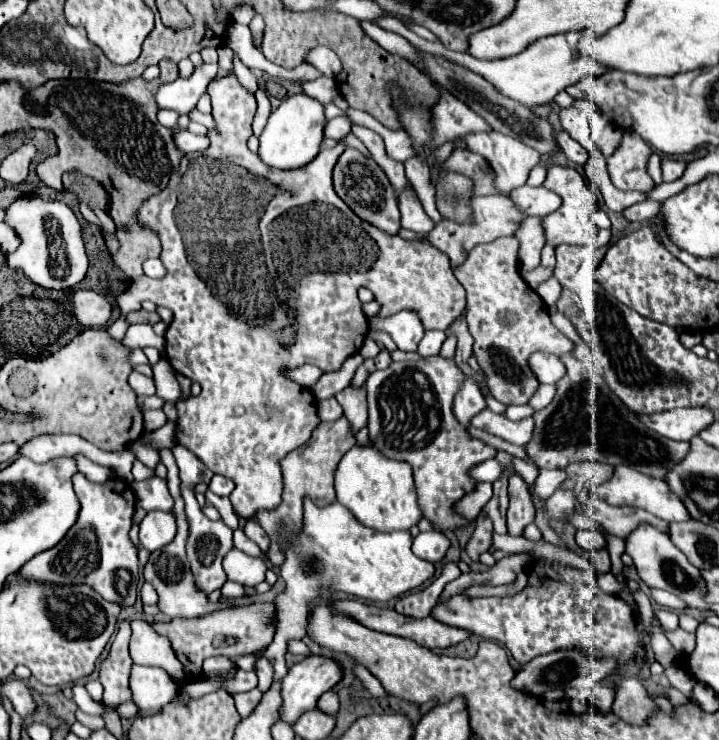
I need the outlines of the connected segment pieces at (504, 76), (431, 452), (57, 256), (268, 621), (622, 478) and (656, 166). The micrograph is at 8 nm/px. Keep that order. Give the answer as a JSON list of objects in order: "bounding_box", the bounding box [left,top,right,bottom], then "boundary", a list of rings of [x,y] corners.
[{"bounding_box":[377,14,609,107],"boundary":[[[388,14],[378,19],[377,25],[385,30],[395,32],[405,39],[407,39],[417,49],[423,49],[431,55],[441,55],[447,57],[455,63],[463,63],[467,69],[479,73],[485,81],[489,81],[501,95],[517,101],[519,105],[523,107],[537,107],[537,105],[547,105],[553,101],[553,97],[563,91],[565,87],[573,85],[575,81],[579,81],[581,77],[587,77],[587,75],[599,75],[599,73],[605,73],[609,71],[607,67],[601,67],[597,65],[597,61],[591,61],[587,57],[581,57],[577,53],[577,41],[585,35],[589,37],[595,37],[595,33],[591,31],[583,31],[583,33],[563,33],[563,35],[551,35],[551,37],[543,37],[543,39],[537,39],[535,43],[531,43],[523,53],[519,55],[513,55],[513,57],[507,57],[507,59],[497,59],[497,61],[485,61],[483,59],[475,59],[467,53],[455,52],[446,49],[440,42],[430,42],[422,39],[406,26],[400,22],[397,18]]]},{"bounding_box":[365,355,495,531],"boundary":[[[431,355],[419,361],[391,363],[383,371],[373,371],[365,383],[369,439],[385,457],[411,463],[423,515],[431,519],[439,531],[467,525],[467,521],[457,517],[451,507],[475,487],[475,481],[467,471],[495,455],[493,447],[467,437],[453,417],[453,397],[463,381],[465,375],[453,359]]]},{"bounding_box":[5,197,87,291],"boundary":[[[23,197],[5,209],[5,223],[21,241],[15,253],[5,255],[9,269],[22,270],[35,285],[43,289],[61,291],[83,281],[87,273],[87,253],[81,239],[81,225],[65,203]]]},{"bounding_box":[151,603,277,671],"boundary":[[[251,603],[235,609],[213,611],[205,617],[195,617],[195,619],[177,617],[173,621],[155,621],[151,625],[157,633],[169,637],[171,647],[177,659],[185,665],[185,669],[193,667],[197,671],[201,667],[201,661],[207,657],[215,657],[215,655],[237,657],[237,655],[265,651],[277,631],[277,607],[275,603]]]},{"bounding_box":[593,465,689,523],"boundary":[[[619,465],[615,467],[615,477],[611,477],[611,481],[599,485],[593,489],[593,493],[597,497],[603,497],[607,503],[611,505],[629,505],[629,507],[637,507],[637,509],[645,509],[649,513],[653,513],[655,517],[671,523],[671,521],[687,521],[689,519],[689,511],[683,505],[683,501],[669,489],[669,485],[663,479],[655,479],[649,477],[645,473],[639,473],[631,467]]]},{"bounding_box":[647,153,661,183],"boundary":[[[657,153],[651,155],[651,161],[649,161],[647,169],[649,169],[653,181],[655,181],[655,183],[661,183],[661,157],[659,157]]]}]

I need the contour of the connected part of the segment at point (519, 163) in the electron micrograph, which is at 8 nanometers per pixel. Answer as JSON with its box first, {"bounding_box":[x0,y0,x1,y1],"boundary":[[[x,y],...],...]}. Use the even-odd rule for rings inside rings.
{"bounding_box":[463,133,539,195],"boundary":[[[473,133],[463,137],[469,151],[487,159],[495,173],[493,185],[501,195],[509,195],[515,187],[525,185],[529,171],[539,163],[539,153],[521,141],[503,133]]]}

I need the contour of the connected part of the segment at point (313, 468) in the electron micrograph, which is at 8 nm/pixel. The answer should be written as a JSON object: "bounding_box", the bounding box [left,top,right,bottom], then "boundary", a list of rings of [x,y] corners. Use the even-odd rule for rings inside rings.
{"bounding_box":[257,417,355,537],"boundary":[[[339,417],[337,421],[331,421],[331,423],[319,423],[315,427],[311,439],[303,447],[287,453],[287,457],[281,461],[283,481],[285,481],[283,503],[273,511],[259,511],[257,513],[257,521],[267,531],[269,537],[271,537],[271,533],[275,533],[275,525],[279,525],[279,517],[287,517],[287,521],[299,521],[303,497],[311,497],[319,507],[335,501],[333,473],[337,469],[339,457],[343,457],[343,453],[347,453],[347,449],[351,449],[353,445],[355,445],[355,435],[349,429],[347,417]]]}

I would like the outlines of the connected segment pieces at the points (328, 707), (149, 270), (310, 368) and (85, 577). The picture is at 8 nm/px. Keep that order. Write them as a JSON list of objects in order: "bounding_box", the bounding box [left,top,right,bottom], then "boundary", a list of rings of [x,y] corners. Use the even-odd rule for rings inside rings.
[{"bounding_box":[317,689,339,715],"boundary":[[[331,689],[327,693],[323,693],[317,701],[317,709],[327,713],[327,715],[335,715],[337,709],[339,709],[339,699],[337,699],[337,693]]]},{"bounding_box":[143,259,165,279],"boundary":[[[147,259],[143,263],[143,271],[147,277],[153,277],[153,279],[159,279],[165,275],[165,267],[163,267],[161,259]]]},{"bounding_box":[285,364,323,387],"boundary":[[[310,364],[295,367],[295,369],[287,369],[287,371],[285,371],[287,379],[291,379],[291,381],[303,385],[303,387],[311,387],[322,374],[323,372],[319,367]]]},{"bounding_box":[17,473,139,607],"boundary":[[[81,473],[73,477],[73,489],[81,501],[79,521],[69,529],[67,537],[63,537],[63,541],[55,545],[55,549],[49,549],[47,553],[39,553],[39,557],[33,557],[27,565],[19,569],[17,575],[23,581],[35,581],[35,583],[87,585],[95,593],[99,593],[105,601],[117,603],[121,607],[133,607],[137,599],[137,583],[139,583],[137,549],[133,547],[127,535],[131,529],[131,517],[135,511],[133,491],[121,479],[109,481],[105,485],[97,485],[87,481]],[[85,529],[95,533],[95,549],[93,549],[93,543],[89,543],[83,537]],[[75,537],[81,537],[81,547],[77,547],[77,551],[75,551]],[[123,571],[125,575],[119,577],[119,573]]]}]

